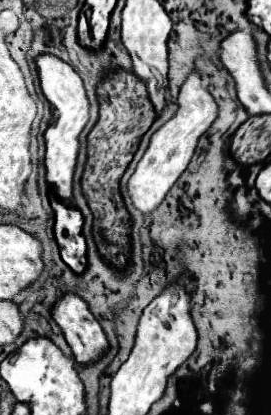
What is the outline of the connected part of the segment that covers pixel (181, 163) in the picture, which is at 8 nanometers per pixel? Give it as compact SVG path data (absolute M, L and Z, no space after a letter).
M193 69L187 75L187 79L183 81L179 97L177 97L177 105L179 105L179 109L177 109L175 117L171 117L157 133L153 133L149 149L145 151L133 177L129 179L131 201L143 215L149 215L165 199L167 191L175 185L175 181L187 169L187 165L195 153L195 147L199 143L199 137L217 119L217 103L211 97L211 93L203 87L201 75L197 69Z

